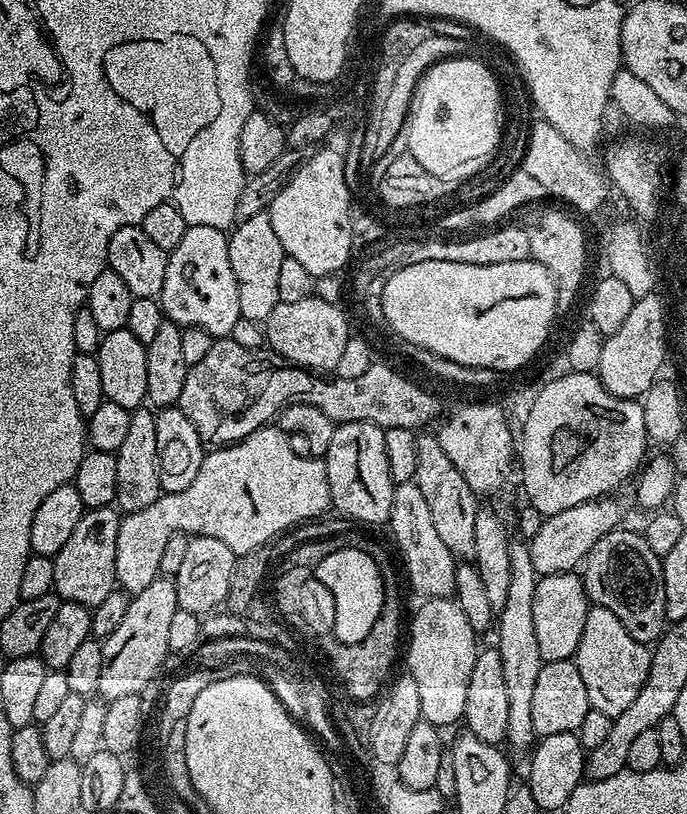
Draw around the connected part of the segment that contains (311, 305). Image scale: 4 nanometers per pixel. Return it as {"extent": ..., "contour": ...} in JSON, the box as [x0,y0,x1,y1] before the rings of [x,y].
{"extent":[266,294,350,374],"contour":[[[315,294],[302,298],[302,302],[280,302],[266,321],[267,347],[273,353],[276,351],[284,359],[281,361],[289,365],[307,368],[316,374],[331,373],[341,361],[342,350],[346,350],[350,335],[342,309],[340,304],[324,302]]]}

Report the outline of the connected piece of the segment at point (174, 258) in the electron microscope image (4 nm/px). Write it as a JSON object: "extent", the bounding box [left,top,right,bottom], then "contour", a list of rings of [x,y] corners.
{"extent":[158,226,242,338],"contour":[[[190,226],[182,234],[182,242],[168,253],[166,282],[162,282],[158,299],[165,317],[181,329],[201,328],[214,338],[231,337],[234,322],[242,317],[226,233],[214,230],[214,226]]]}

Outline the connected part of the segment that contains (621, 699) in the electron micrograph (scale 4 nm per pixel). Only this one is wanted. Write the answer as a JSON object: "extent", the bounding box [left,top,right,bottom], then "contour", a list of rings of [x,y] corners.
{"extent":[574,607,652,718],"contour":[[[589,607],[586,614],[586,626],[582,626],[582,642],[574,657],[578,674],[582,674],[582,683],[586,685],[586,694],[594,710],[615,718],[638,698],[638,690],[650,674],[652,653],[649,645],[630,638],[626,626],[618,622],[618,617],[611,610]]]}

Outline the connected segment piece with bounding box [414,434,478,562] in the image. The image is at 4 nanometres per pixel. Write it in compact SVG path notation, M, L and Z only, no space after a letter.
M428 434L417 435L416 445L418 446L418 466L414 482L418 490L422 490L426 506L434 521L434 527L442 538L442 543L450 554L455 556L457 561L472 562L475 561L474 554L474 518L478 511L478 494L470 490L470 482L462 478L458 466L450 462L446 450L442 450L442 442L439 435L424 436Z

